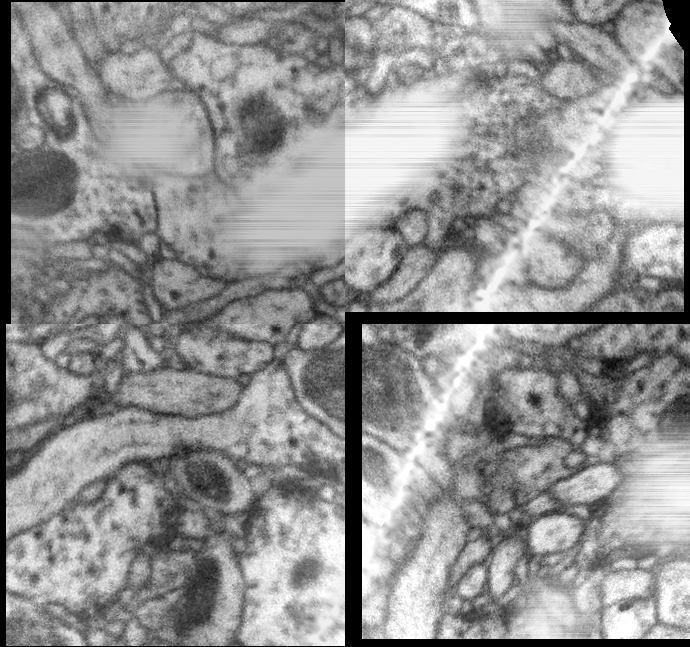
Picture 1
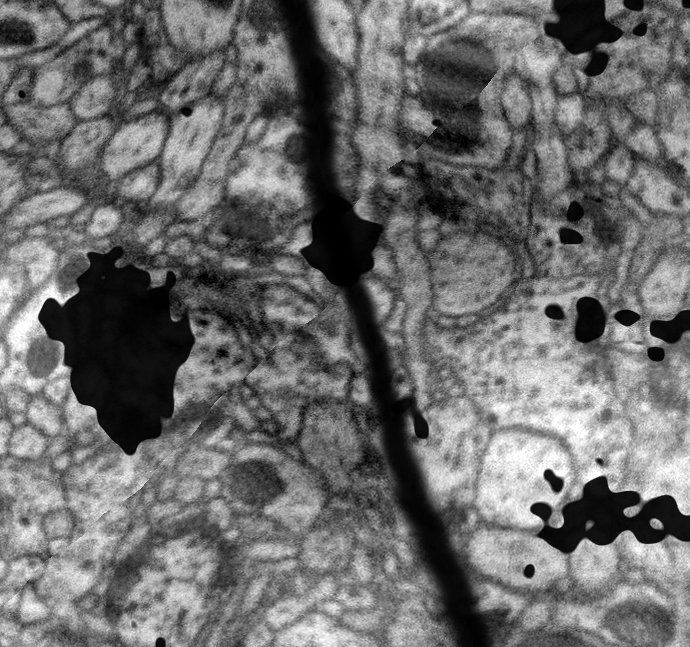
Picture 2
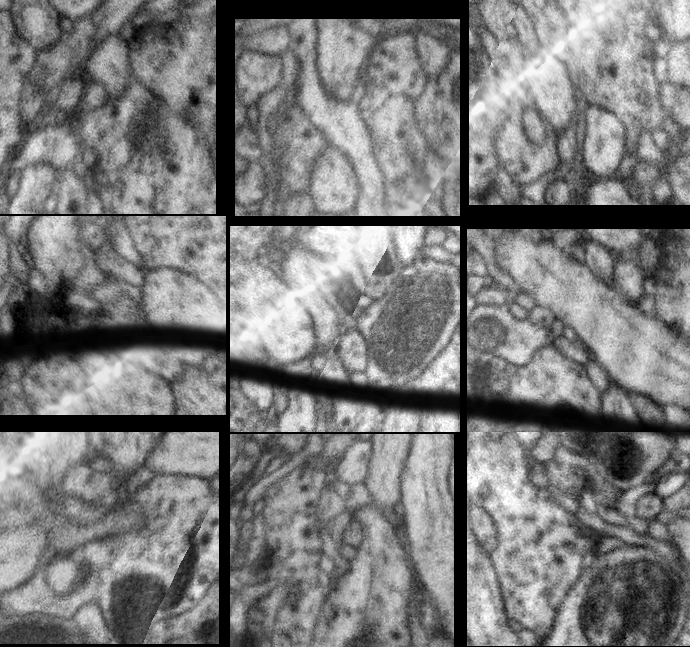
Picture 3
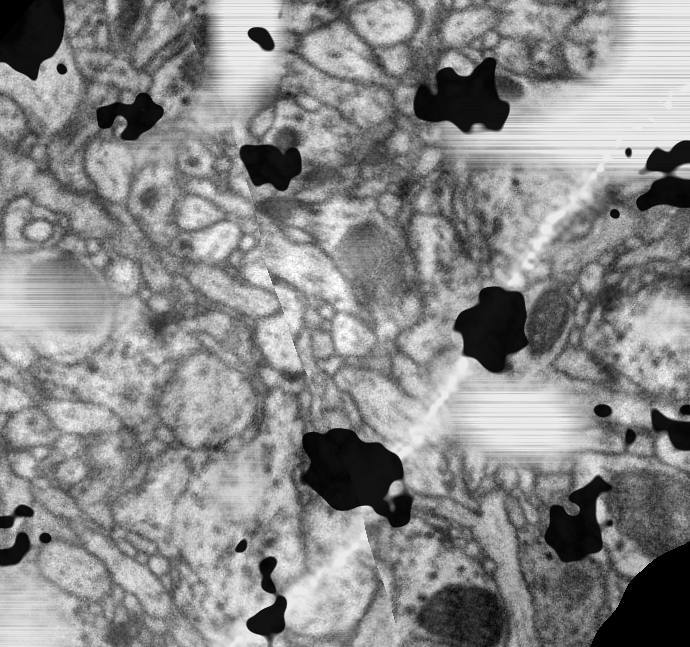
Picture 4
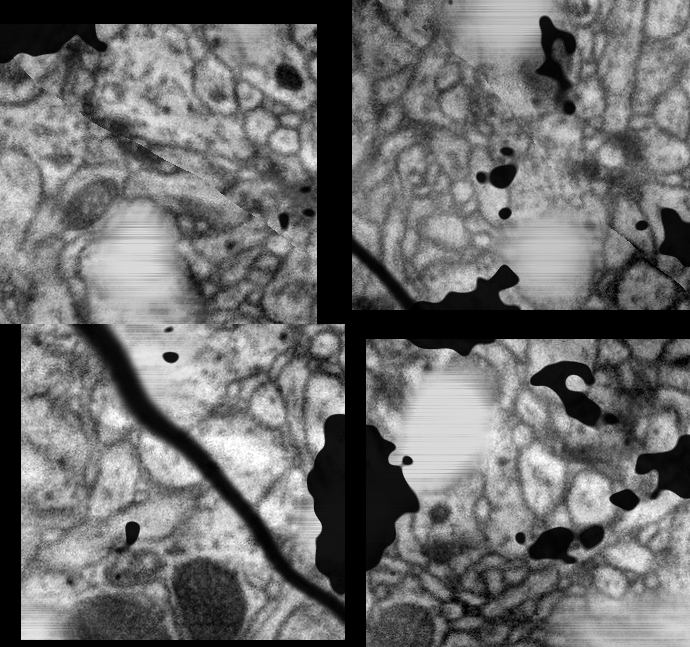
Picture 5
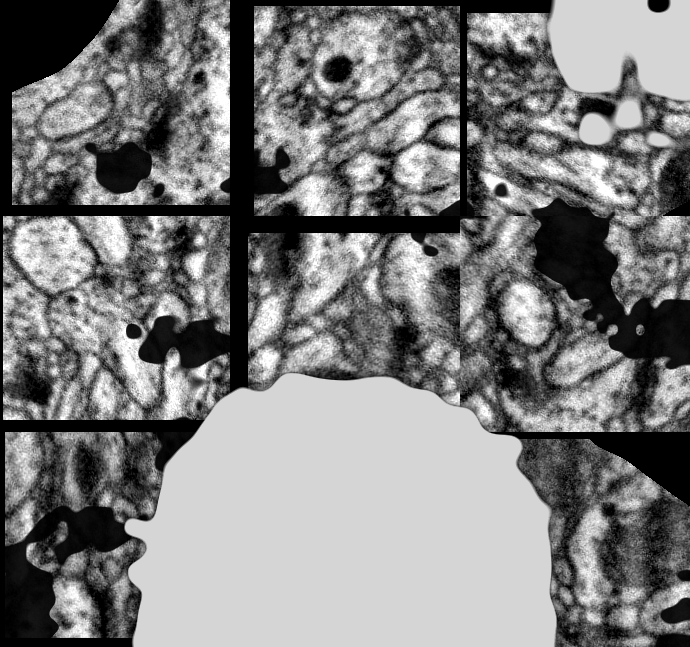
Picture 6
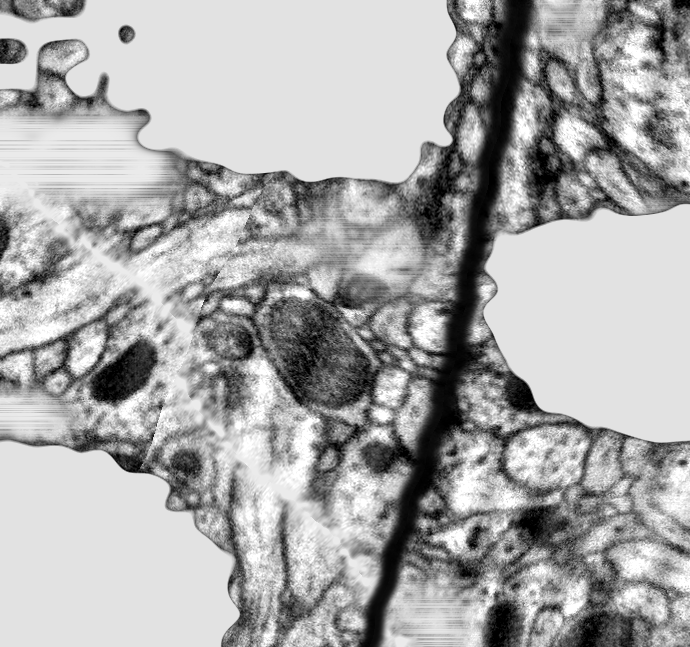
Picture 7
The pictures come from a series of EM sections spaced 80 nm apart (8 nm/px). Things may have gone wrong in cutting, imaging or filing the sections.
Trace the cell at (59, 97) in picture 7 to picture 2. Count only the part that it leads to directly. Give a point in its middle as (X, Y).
(92, 99)

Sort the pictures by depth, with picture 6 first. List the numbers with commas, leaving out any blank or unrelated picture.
6, 2, 4, 5, 1, 3, 7

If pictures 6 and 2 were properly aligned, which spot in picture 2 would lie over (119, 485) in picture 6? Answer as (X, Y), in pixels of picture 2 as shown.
(218, 508)

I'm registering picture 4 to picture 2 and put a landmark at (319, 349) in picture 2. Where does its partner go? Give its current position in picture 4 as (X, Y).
(406, 296)

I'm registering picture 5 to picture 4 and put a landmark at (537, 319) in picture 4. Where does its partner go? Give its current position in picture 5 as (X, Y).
(75, 197)

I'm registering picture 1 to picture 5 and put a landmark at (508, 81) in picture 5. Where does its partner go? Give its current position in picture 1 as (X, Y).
(533, 125)

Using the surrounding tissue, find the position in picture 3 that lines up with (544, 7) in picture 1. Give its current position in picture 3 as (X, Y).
(44, 85)

